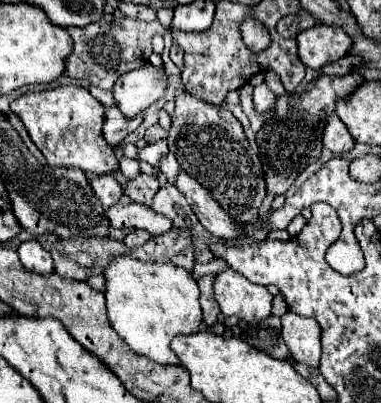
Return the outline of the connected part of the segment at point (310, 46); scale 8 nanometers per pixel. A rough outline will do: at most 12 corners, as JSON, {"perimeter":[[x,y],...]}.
{"perimeter":[[314,25],[296,37],[300,61],[320,71],[342,59],[350,39]]}

